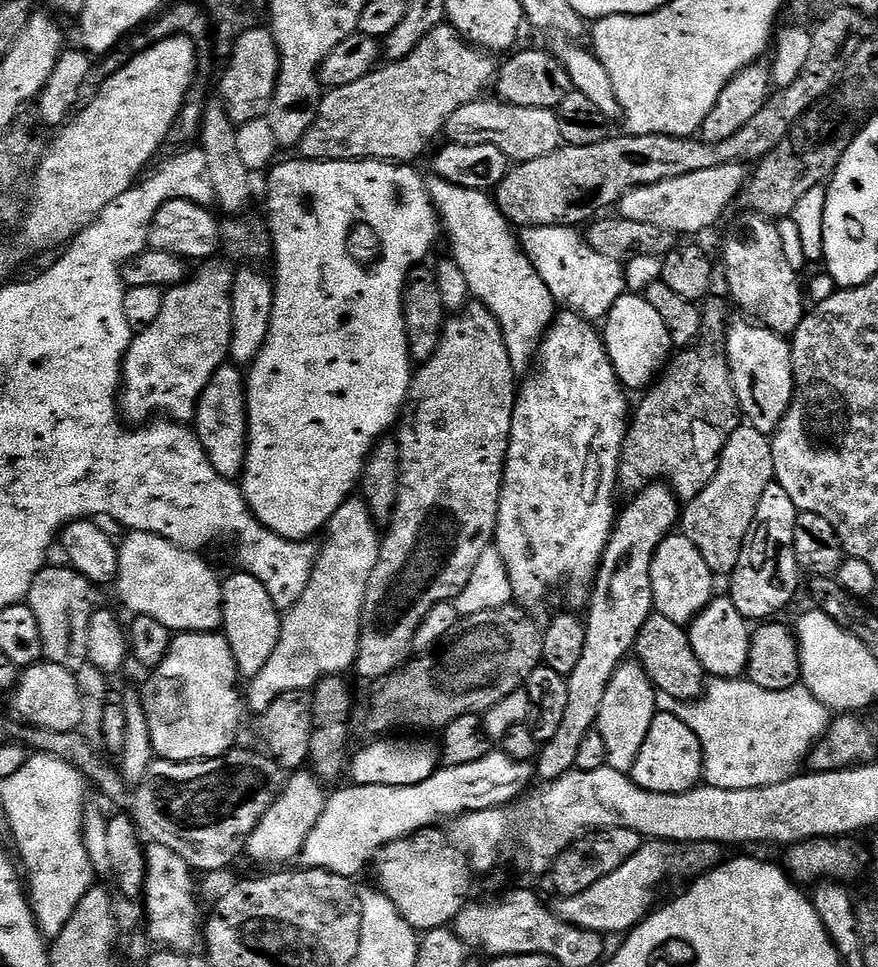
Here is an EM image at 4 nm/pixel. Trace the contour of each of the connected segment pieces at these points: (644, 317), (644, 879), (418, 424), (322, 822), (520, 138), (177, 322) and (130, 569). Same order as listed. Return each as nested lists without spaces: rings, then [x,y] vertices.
[[[625,294],[614,302],[603,321],[602,335],[616,376],[628,390],[647,389],[663,373],[674,348],[673,333],[668,331],[666,322],[662,322],[662,314],[640,294]]]
[[[648,840],[641,843],[639,850],[622,862],[614,874],[606,874],[606,878],[594,882],[590,890],[557,899],[554,910],[566,922],[591,932],[627,934],[657,907],[656,891],[671,876],[695,878],[709,872],[721,863],[720,852],[722,848],[718,844],[671,844],[668,840]]]
[[[472,302],[445,319],[434,354],[415,369],[398,424],[402,478],[398,506],[380,541],[378,566],[374,566],[374,574],[370,574],[370,582],[366,586],[354,665],[354,672],[362,679],[383,681],[384,677],[408,663],[422,618],[430,614],[435,604],[455,601],[456,596],[466,590],[466,582],[470,582],[470,574],[474,574],[478,558],[493,547],[517,391],[518,373],[510,362],[504,334],[492,311],[479,302]]]
[[[493,750],[486,758],[478,758],[478,762],[470,762],[466,766],[437,767],[435,774],[426,778],[426,782],[418,782],[414,786],[352,784],[348,788],[340,788],[328,796],[322,818],[318,818],[318,826],[314,826],[314,830],[310,830],[310,838],[306,838],[304,851],[298,857],[299,863],[305,868],[325,868],[334,874],[359,877],[359,872],[367,864],[369,867],[376,853],[390,842],[433,827],[439,816],[455,818],[463,816],[465,812],[481,812],[511,805],[529,787],[527,784],[531,780],[534,780],[534,768],[529,761],[515,760],[503,750]]]
[[[481,98],[454,110],[446,122],[443,135],[451,143],[466,146],[498,146],[509,161],[523,162],[542,158],[562,147],[559,115],[551,108],[516,106],[499,98]]]
[[[220,258],[203,261],[197,267],[200,269],[197,272],[195,269],[184,283],[165,291],[158,318],[154,318],[148,328],[141,328],[133,335],[132,345],[124,356],[122,395],[118,400],[127,419],[129,416],[132,420],[140,420],[132,422],[148,422],[159,414],[177,422],[195,421],[202,390],[206,390],[210,378],[214,378],[232,351],[232,287],[236,272],[231,268],[233,265],[228,264],[223,264]]]
[[[129,531],[128,536],[119,545],[119,558],[118,558],[118,572],[114,581],[114,589],[120,595],[120,600],[129,608],[129,613],[137,616],[149,616],[150,618],[158,618],[158,622],[162,622],[162,626],[166,626],[172,631],[173,634],[182,632],[214,632],[223,625],[223,594],[221,592],[222,580],[221,577],[216,577],[216,572],[203,560],[199,551],[191,548],[180,548],[174,542],[170,542],[166,538],[162,538],[158,534],[150,534],[149,532],[133,532]]]

